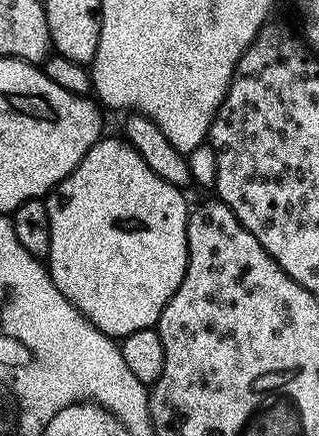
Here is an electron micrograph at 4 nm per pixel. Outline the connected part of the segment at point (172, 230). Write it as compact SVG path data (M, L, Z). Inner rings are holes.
M102 138L44 197L50 232L49 276L103 335L120 338L154 327L175 290L179 290L189 261L187 222L191 208L185 205L185 194L156 176L124 139Z

